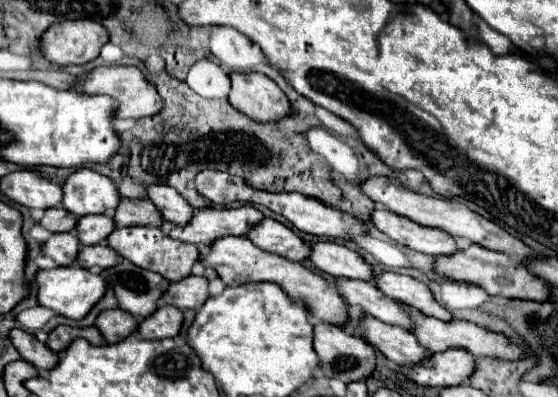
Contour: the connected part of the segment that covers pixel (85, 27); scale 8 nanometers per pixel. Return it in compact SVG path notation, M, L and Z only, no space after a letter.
M93 20L57 22L43 34L43 56L55 64L87 64L95 60L109 42L109 32L103 24Z

